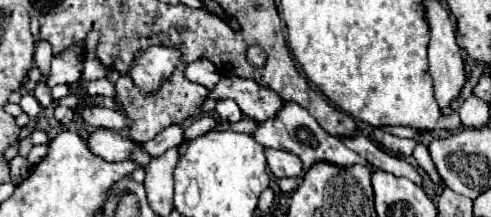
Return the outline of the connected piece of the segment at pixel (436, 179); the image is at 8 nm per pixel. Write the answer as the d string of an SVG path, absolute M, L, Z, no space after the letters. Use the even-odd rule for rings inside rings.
M421 142L417 144L417 148L413 150L413 158L415 158L415 162L427 172L427 176L431 178L431 182L433 182L435 186L443 186L443 180L441 180L437 168L435 168L435 164L433 164L433 160L431 160L425 144L421 144Z

